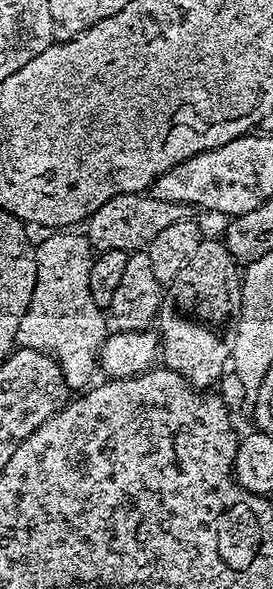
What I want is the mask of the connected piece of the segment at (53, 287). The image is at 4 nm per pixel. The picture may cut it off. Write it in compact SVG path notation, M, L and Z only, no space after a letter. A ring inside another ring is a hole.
M48 233L41 243L35 244L36 284L32 303L22 317L16 337L21 344L32 347L35 351L46 351L49 355L53 355L60 362L69 388L73 392L80 393L93 382L92 374L97 374L100 350L104 348L104 340L109 338L110 323L102 308L94 305L94 297L90 297L90 269L94 248L89 243L87 234L72 234L76 233Z

